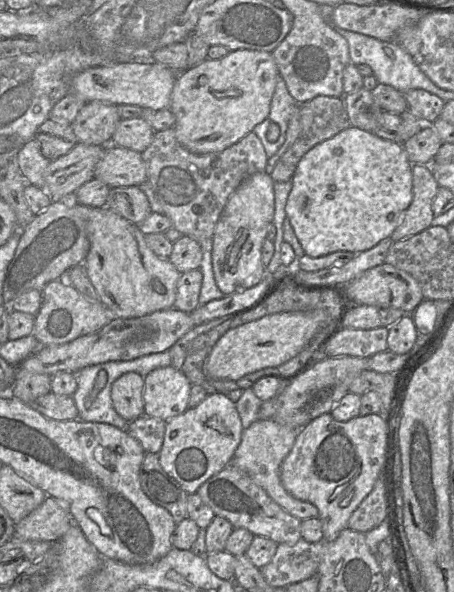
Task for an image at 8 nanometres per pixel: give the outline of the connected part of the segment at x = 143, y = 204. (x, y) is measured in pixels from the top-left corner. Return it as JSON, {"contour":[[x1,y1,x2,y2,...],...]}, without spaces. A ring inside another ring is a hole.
{"contour":[[138,186,110,188,105,207,135,224,152,212,147,196]]}

